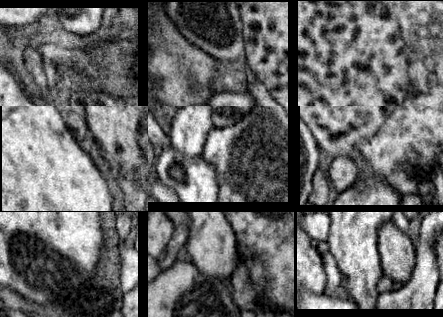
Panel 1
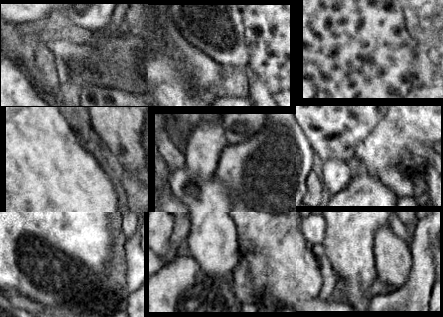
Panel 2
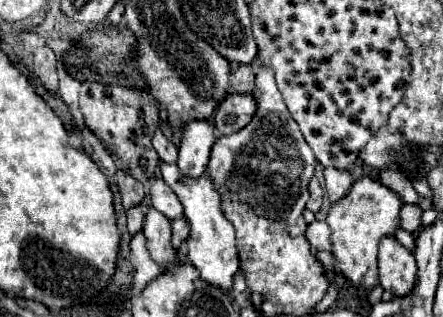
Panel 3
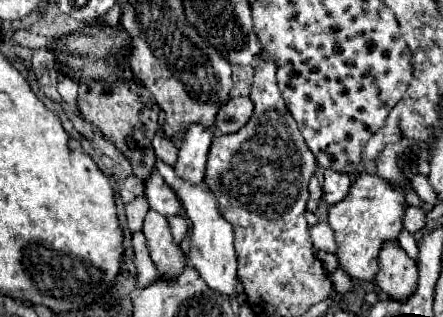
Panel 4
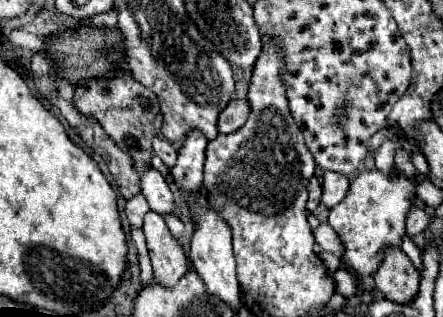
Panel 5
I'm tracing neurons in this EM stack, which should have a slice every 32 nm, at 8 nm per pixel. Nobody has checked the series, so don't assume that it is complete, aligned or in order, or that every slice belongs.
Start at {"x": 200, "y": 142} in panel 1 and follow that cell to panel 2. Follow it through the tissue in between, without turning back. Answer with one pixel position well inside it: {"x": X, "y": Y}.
{"x": 208, "y": 141}

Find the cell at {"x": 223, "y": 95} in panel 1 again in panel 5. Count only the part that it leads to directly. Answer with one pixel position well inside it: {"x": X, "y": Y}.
{"x": 236, "y": 115}

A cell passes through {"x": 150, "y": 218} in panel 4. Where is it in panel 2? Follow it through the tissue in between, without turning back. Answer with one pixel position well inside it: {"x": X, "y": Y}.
{"x": 159, "y": 225}

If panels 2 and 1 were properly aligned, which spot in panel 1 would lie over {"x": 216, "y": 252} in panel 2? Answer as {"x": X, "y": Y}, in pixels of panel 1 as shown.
{"x": 215, "y": 258}

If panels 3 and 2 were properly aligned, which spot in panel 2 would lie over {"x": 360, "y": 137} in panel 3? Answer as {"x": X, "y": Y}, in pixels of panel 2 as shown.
{"x": 358, "y": 131}

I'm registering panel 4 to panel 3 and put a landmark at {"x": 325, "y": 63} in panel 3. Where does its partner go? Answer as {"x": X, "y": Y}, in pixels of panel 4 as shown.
{"x": 325, "y": 63}

